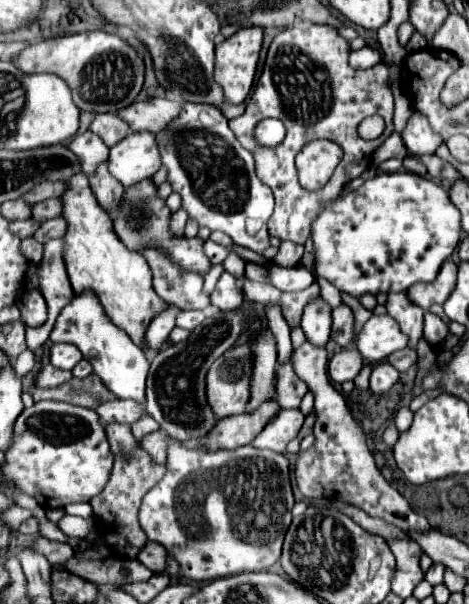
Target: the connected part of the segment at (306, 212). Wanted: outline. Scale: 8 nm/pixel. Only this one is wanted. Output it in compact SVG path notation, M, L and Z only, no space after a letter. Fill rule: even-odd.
M311 24L309 28L285 28L281 30L267 52L263 72L253 88L247 108L241 116L229 120L229 128L235 138L245 146L257 166L257 176L265 182L275 196L275 212L269 218L269 234L281 240L293 240L305 244L311 222L319 216L321 204L333 202L339 192L355 178L359 178L371 164L371 156L377 146L393 132L393 94L389 88L389 68L379 62L369 70L355 70L349 66L349 40L345 40L337 28L327 24ZM379 114L385 120L385 132L375 140L363 140L357 134L357 126L363 118ZM265 118L279 118L287 134L275 148L265 148L255 140L255 126ZM315 138L327 138L343 148L343 158L337 164L331 180L325 188L309 192L299 184L295 156L305 142Z

